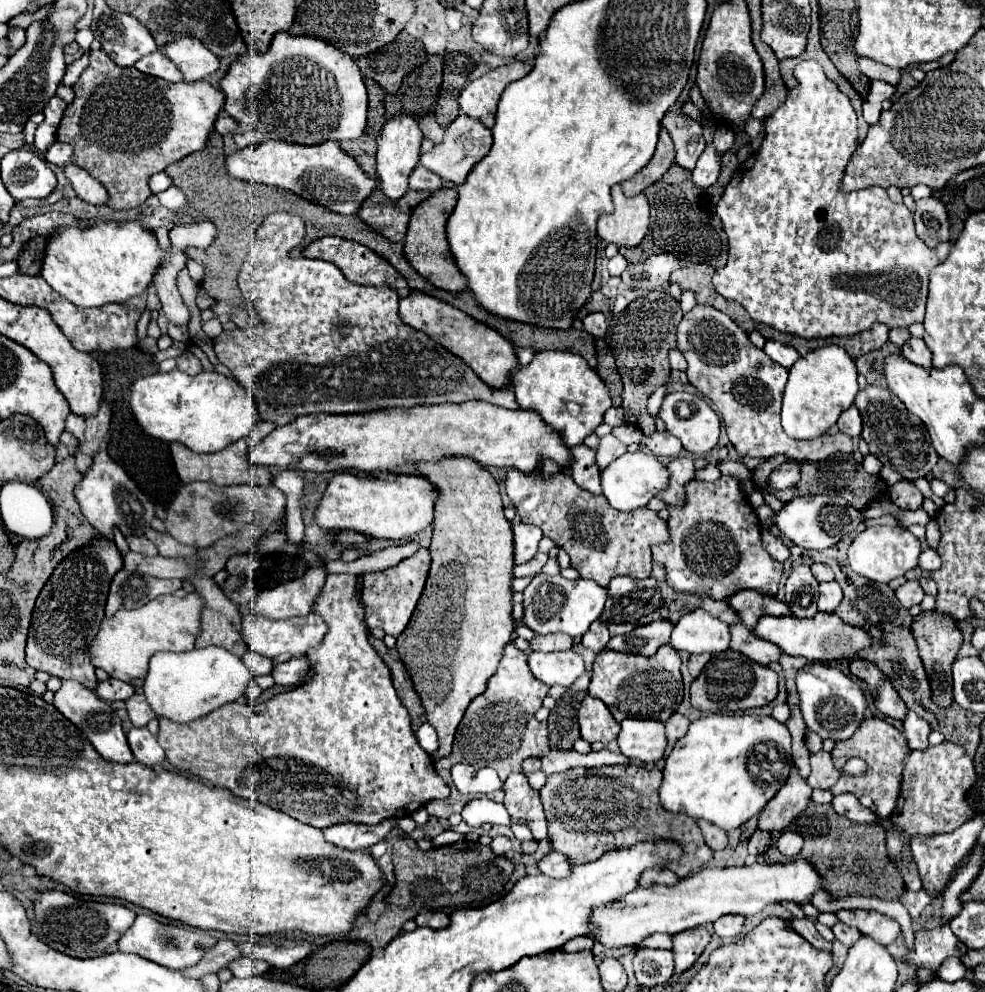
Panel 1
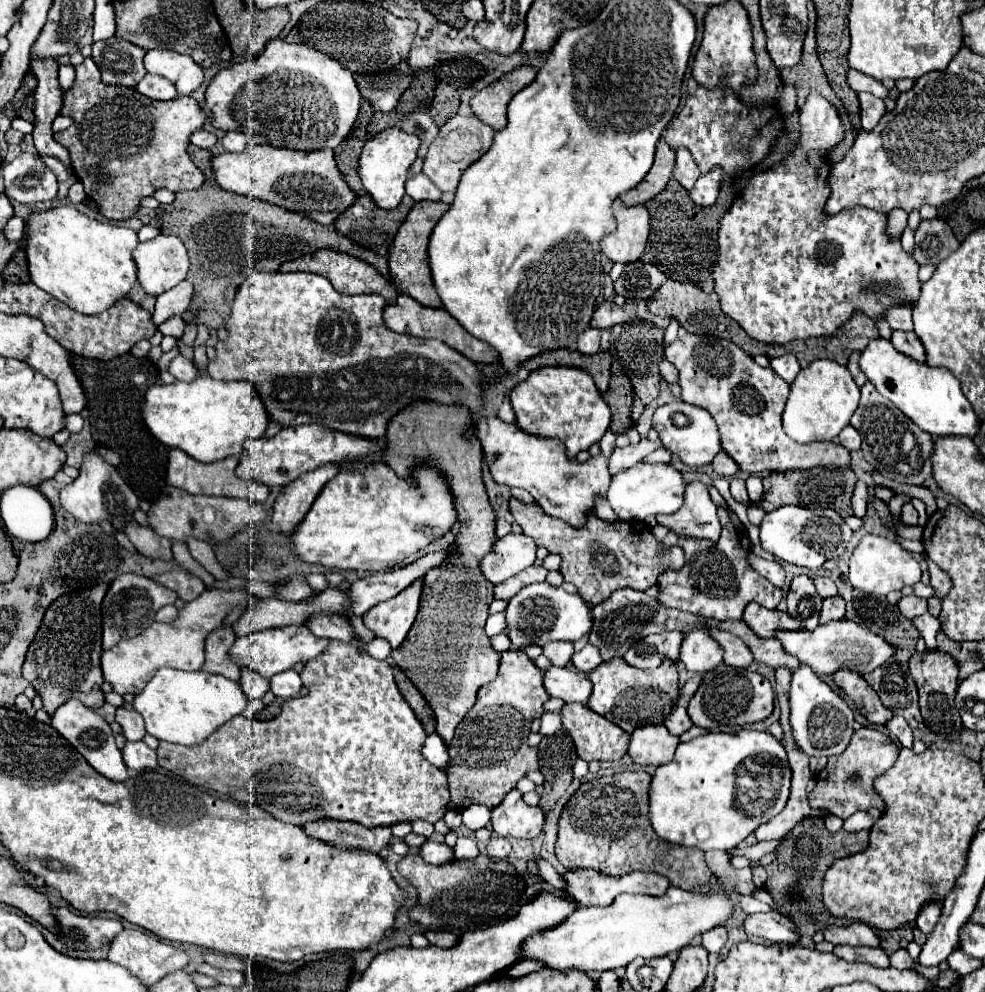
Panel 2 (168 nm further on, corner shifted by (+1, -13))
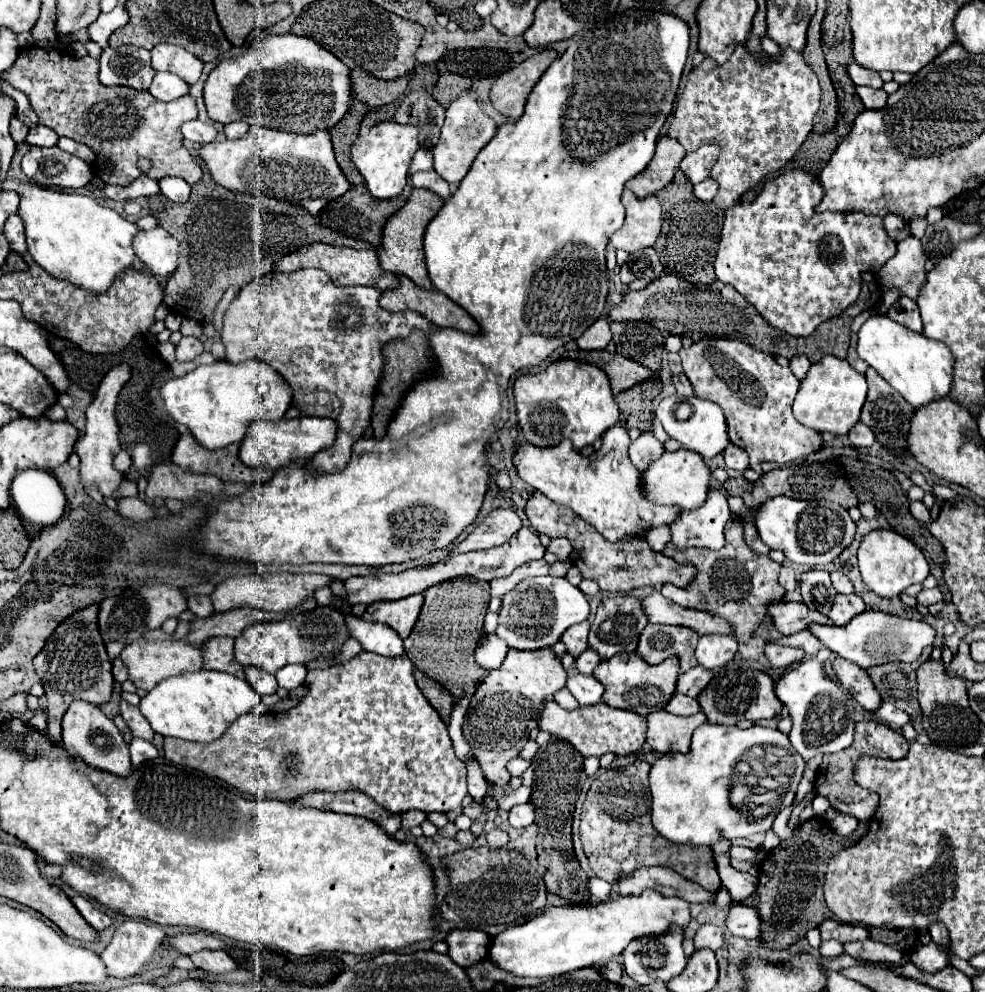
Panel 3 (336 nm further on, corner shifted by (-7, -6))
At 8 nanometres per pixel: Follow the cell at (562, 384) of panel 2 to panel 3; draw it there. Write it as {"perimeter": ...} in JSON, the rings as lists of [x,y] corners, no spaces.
{"perimeter":[[[561,358],[547,366],[545,372],[519,376],[513,384],[517,420],[525,440],[537,448],[557,446],[563,438],[573,442],[575,450],[593,444],[603,432],[617,424],[619,408],[613,400],[607,374],[587,362]]]}

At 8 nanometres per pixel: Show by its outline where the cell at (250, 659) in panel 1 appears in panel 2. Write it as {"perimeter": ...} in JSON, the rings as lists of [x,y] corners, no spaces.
{"perimeter":[[[243,667],[241,685],[243,685],[249,699],[261,699],[269,691],[269,681],[265,677],[261,677],[259,673],[251,671],[249,667]]]}

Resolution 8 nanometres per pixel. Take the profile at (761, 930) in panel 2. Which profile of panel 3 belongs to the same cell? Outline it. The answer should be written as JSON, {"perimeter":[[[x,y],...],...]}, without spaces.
{"perimeter":[[[733,904],[729,908],[725,922],[727,922],[729,932],[735,936],[759,938],[759,934],[761,934],[761,922],[759,922],[759,914],[755,912],[755,908]]]}

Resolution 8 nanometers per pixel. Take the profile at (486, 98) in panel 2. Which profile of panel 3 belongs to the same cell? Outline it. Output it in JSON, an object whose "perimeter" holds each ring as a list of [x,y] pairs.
{"perimeter":[[[543,48],[537,54],[529,56],[525,62],[521,62],[519,66],[501,74],[491,88],[493,106],[503,116],[511,120],[519,120],[523,116],[527,96],[531,94],[533,86],[539,82],[539,78],[555,58],[557,58],[555,50]]]}

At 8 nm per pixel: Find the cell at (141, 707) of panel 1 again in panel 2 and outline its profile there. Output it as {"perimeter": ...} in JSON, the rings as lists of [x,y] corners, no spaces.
{"perimeter":[[[119,707],[115,721],[123,727],[123,735],[127,737],[127,741],[141,741],[143,735],[147,733],[143,725],[143,717],[133,709],[129,711],[125,707]]]}

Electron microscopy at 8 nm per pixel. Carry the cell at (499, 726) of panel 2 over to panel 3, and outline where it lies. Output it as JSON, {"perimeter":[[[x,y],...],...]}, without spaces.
{"perimeter":[[[541,648],[537,652],[509,650],[501,668],[489,672],[479,682],[479,688],[471,696],[463,734],[489,782],[507,786],[507,762],[519,756],[521,748],[529,740],[529,732],[539,724],[545,702],[553,700],[553,694],[565,686],[565,680],[567,674],[557,654],[551,648]]]}

